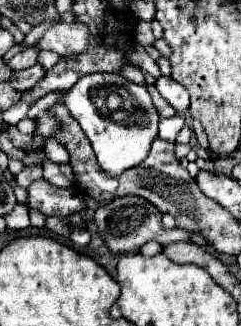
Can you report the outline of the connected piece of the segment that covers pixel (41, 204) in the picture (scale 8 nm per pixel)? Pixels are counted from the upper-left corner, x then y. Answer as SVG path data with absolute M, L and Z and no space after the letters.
M46 179L32 181L28 191L28 207L38 209L44 215L72 215L84 207L76 189L60 189L48 183Z

